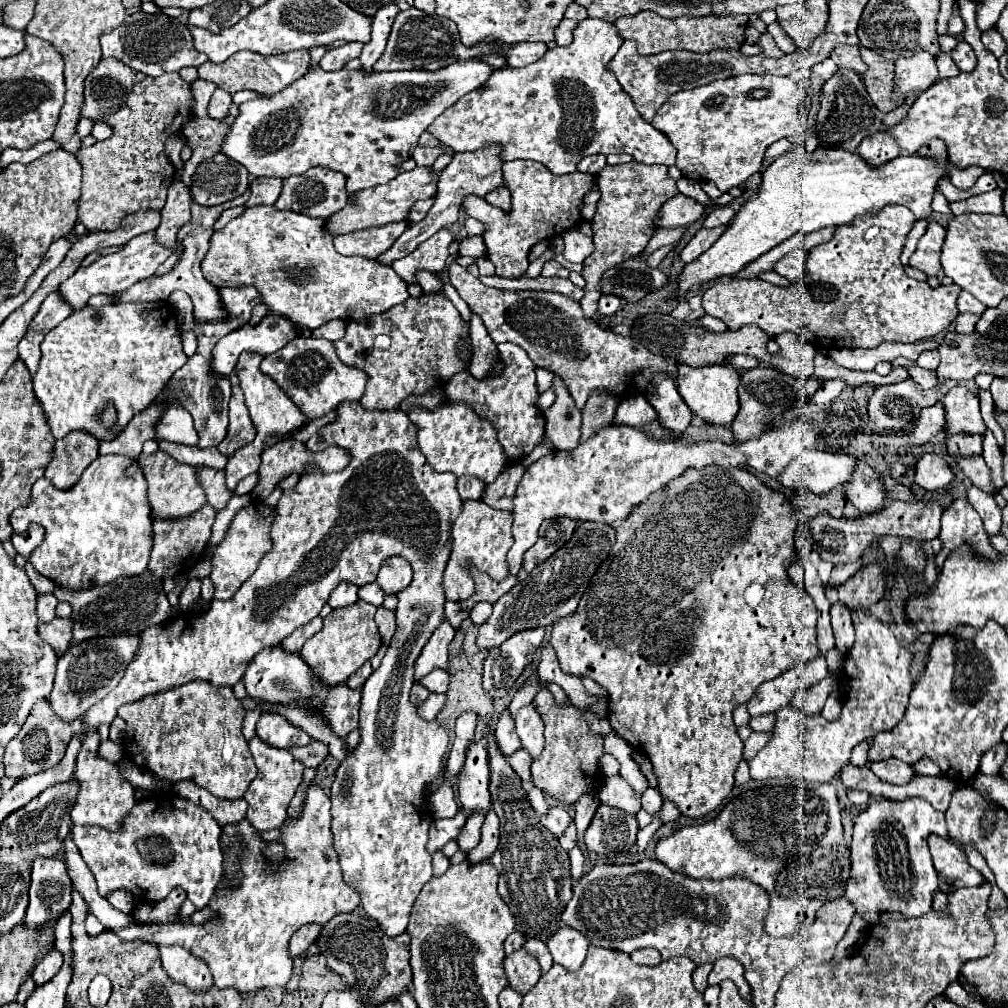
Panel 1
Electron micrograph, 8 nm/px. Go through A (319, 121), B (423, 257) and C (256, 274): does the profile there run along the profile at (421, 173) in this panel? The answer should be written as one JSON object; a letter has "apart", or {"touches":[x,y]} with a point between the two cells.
{"A":{"touches":[374,186]},"B":"apart","C":{"touches":[325,231]}}

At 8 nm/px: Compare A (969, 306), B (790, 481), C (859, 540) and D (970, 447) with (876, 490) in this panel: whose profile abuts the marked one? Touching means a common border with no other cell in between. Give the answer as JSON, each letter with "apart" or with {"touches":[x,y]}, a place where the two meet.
{"A":"apart","B":{"touches":[851,471]},"C":{"touches":[875,511]},"D":"apart"}

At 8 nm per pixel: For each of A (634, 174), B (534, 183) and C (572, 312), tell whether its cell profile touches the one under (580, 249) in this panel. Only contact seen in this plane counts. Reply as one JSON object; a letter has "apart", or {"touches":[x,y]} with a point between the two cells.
{"A":{"touches":[593,250]},"B":{"touches":[569,229]},"C":"apart"}

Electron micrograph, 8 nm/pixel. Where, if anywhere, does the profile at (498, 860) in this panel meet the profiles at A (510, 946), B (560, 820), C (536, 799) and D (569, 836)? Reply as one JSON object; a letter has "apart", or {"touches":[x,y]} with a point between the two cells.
{"A":{"touches":[521,933]},"B":{"touches":[546,828]},"C":{"touches":[531,804]},"D":{"touches":[561,845]}}

